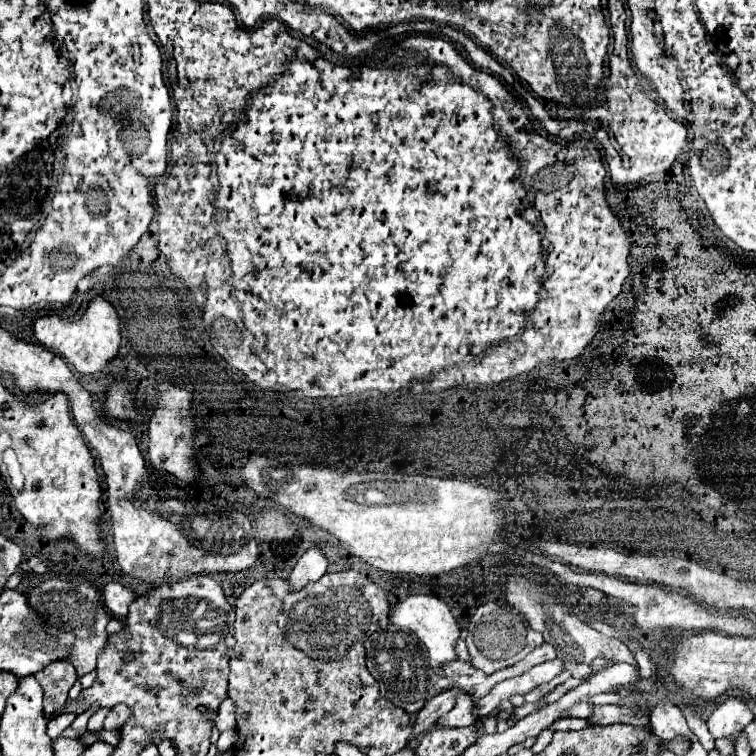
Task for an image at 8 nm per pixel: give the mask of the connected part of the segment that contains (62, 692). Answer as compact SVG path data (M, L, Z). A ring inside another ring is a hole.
M63 660L63 662L49 664L39 674L35 674L35 678L39 678L39 682L45 690L45 702L43 702L45 708L43 710L45 710L45 714L53 714L67 702L67 692L77 682L77 672L71 662Z

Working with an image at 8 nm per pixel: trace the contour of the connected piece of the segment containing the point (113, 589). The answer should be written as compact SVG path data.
M107 584L103 588L103 602L107 606L107 610L117 616L117 618L125 618L127 616L127 610L129 610L129 604L135 600L135 592L121 586L121 584Z

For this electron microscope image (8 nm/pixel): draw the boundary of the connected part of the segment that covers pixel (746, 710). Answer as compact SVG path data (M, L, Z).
M731 696L729 700L725 700L713 710L711 718L707 720L707 726L713 740L731 738L735 744L735 740L751 720L753 720L751 708L743 700Z

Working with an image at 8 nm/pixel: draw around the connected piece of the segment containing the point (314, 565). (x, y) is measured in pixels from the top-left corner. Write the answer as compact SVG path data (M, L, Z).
M311 548L307 550L299 562L295 564L295 568L291 570L289 576L289 590L297 592L301 588L305 588L309 582L317 582L327 570L327 558L319 548Z

